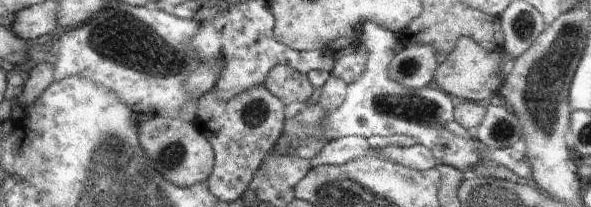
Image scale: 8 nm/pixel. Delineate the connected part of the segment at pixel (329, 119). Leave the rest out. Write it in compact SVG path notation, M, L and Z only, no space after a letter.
M366 22L361 27L357 39L368 53L365 71L353 83L347 84L346 96L341 107L328 111L321 123L319 137L332 140L345 136L367 139L372 135L409 135L416 143L439 151L441 164L447 163L466 176L476 175L474 172L479 165L491 162L485 157L483 147L475 141L473 132L455 121L453 103L445 92L434 84L423 88L405 87L403 82L393 81L389 77L388 66L397 52L404 47L404 35L376 23Z

